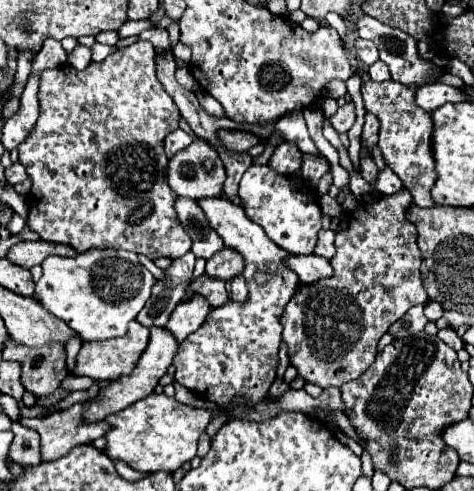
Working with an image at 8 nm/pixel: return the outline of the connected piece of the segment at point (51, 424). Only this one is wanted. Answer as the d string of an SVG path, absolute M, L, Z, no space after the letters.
M76 403L74 407L52 413L44 419L22 419L22 425L32 425L40 435L42 461L56 461L74 447L90 445L106 433L106 421L82 425L82 405L84 403Z

